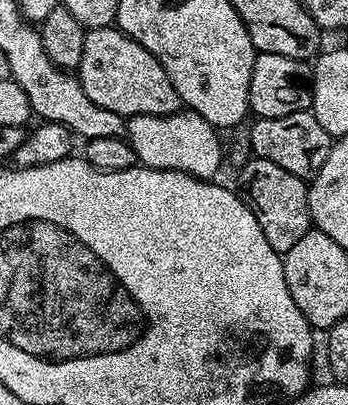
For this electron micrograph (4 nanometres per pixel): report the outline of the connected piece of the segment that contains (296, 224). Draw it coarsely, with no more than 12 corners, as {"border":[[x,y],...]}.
{"border":[[251,156],[237,192],[278,254],[310,232],[303,178]]}

